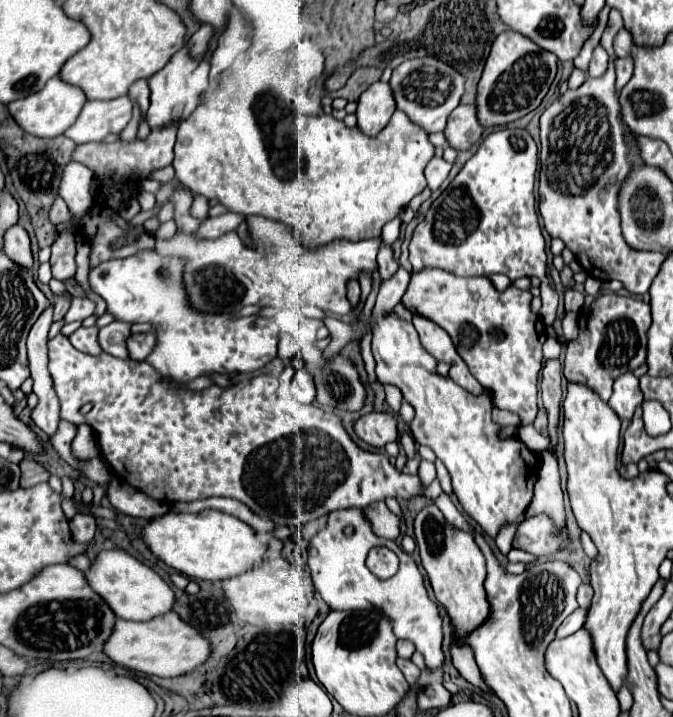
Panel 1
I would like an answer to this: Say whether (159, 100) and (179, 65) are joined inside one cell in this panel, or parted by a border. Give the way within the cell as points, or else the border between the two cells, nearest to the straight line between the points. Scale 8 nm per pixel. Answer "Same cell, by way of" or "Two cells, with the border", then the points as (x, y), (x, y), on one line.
Same cell, by way of (164, 100)

